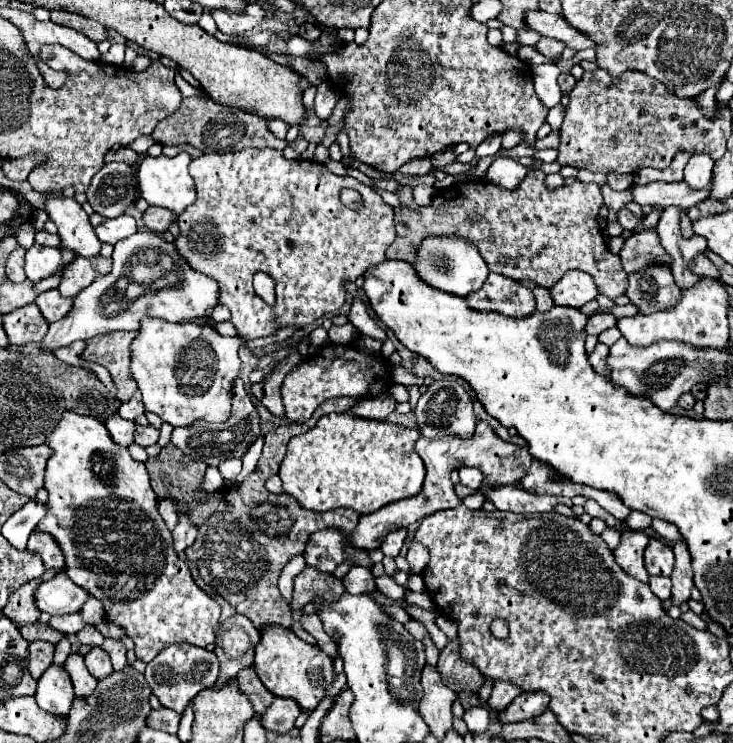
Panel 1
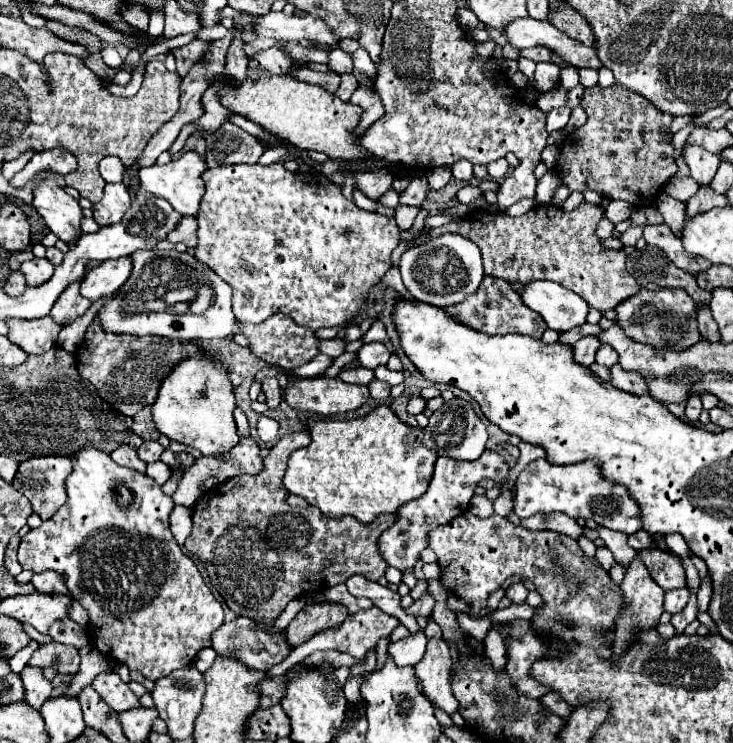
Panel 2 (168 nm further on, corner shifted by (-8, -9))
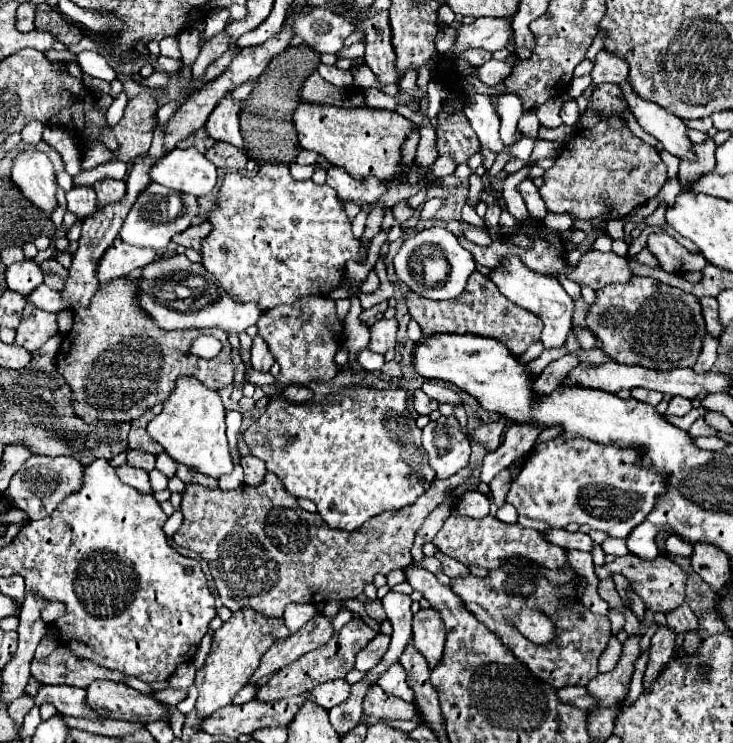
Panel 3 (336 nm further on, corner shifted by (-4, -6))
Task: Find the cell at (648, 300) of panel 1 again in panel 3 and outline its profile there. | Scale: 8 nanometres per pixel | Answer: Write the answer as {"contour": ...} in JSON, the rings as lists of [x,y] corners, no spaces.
{"contour":[[[633,277],[629,283],[607,285],[597,291],[595,305],[589,307],[587,325],[595,337],[603,341],[603,349],[617,361],[627,365],[643,365],[649,369],[675,369],[693,367],[701,351],[701,335],[705,333],[705,321],[697,297],[675,289],[671,285],[659,283],[649,277]]]}

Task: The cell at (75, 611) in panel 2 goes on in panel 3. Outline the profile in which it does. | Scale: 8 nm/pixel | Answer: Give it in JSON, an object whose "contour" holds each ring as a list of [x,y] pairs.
{"contour":[[[49,603],[43,611],[41,611],[41,617],[43,617],[43,621],[45,623],[53,623],[53,621],[57,621],[61,615],[65,613],[65,603]]]}

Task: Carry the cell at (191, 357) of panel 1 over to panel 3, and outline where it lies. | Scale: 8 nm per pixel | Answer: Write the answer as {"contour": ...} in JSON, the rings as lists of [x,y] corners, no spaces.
{"contour":[[[179,377],[175,389],[163,401],[163,411],[147,425],[147,433],[179,463],[195,467],[199,473],[221,477],[233,471],[229,443],[225,437],[225,407],[217,391],[205,387],[195,377]]]}

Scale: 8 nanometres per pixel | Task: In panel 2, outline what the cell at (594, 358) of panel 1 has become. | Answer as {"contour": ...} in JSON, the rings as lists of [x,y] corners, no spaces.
{"contour":[[[619,364],[611,366],[611,384],[623,392],[635,394],[635,396],[647,396],[647,384],[643,382],[641,374],[635,374],[635,370],[623,370]]]}

